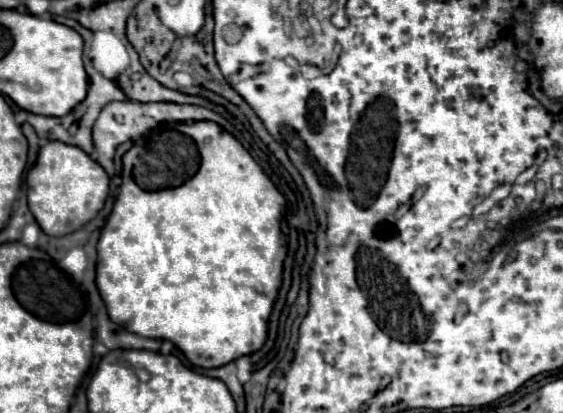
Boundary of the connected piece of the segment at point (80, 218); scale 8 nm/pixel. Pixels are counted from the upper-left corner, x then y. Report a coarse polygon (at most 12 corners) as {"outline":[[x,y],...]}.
{"outline":[[46,142],[26,184],[48,236],[80,230],[108,198],[104,168]]}

